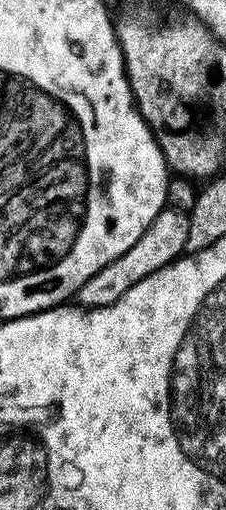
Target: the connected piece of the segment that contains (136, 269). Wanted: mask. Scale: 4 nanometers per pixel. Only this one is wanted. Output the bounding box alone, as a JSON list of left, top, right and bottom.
[78,208,190,308]

